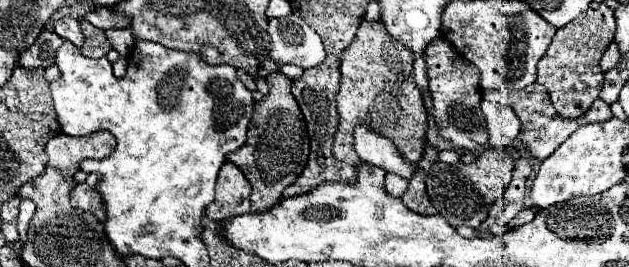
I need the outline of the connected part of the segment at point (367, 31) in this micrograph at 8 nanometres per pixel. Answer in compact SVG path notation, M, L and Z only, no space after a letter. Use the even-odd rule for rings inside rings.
M362 21L352 45L342 53L340 59L340 125L334 135L332 155L338 161L346 161L354 167L361 165L362 161L353 149L353 132L356 125L366 123L376 133L390 137L408 161L420 161L426 147L428 119L422 95L410 77L414 61L410 49L404 49L404 45L386 33L382 21Z

